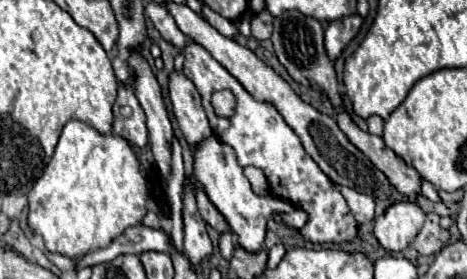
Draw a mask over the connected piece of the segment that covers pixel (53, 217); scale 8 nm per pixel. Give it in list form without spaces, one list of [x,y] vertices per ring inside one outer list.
[[[69,120],[63,126],[61,138],[55,146],[55,154],[51,162],[45,166],[43,176],[35,182],[35,186],[27,194],[29,198],[29,226],[43,236],[45,248],[49,252],[59,252],[77,260],[85,252],[105,248],[109,240],[119,236],[125,228],[141,224],[147,214],[145,202],[149,198],[147,180],[139,168],[137,152],[129,140],[119,134],[99,134],[89,124],[81,120]]]

